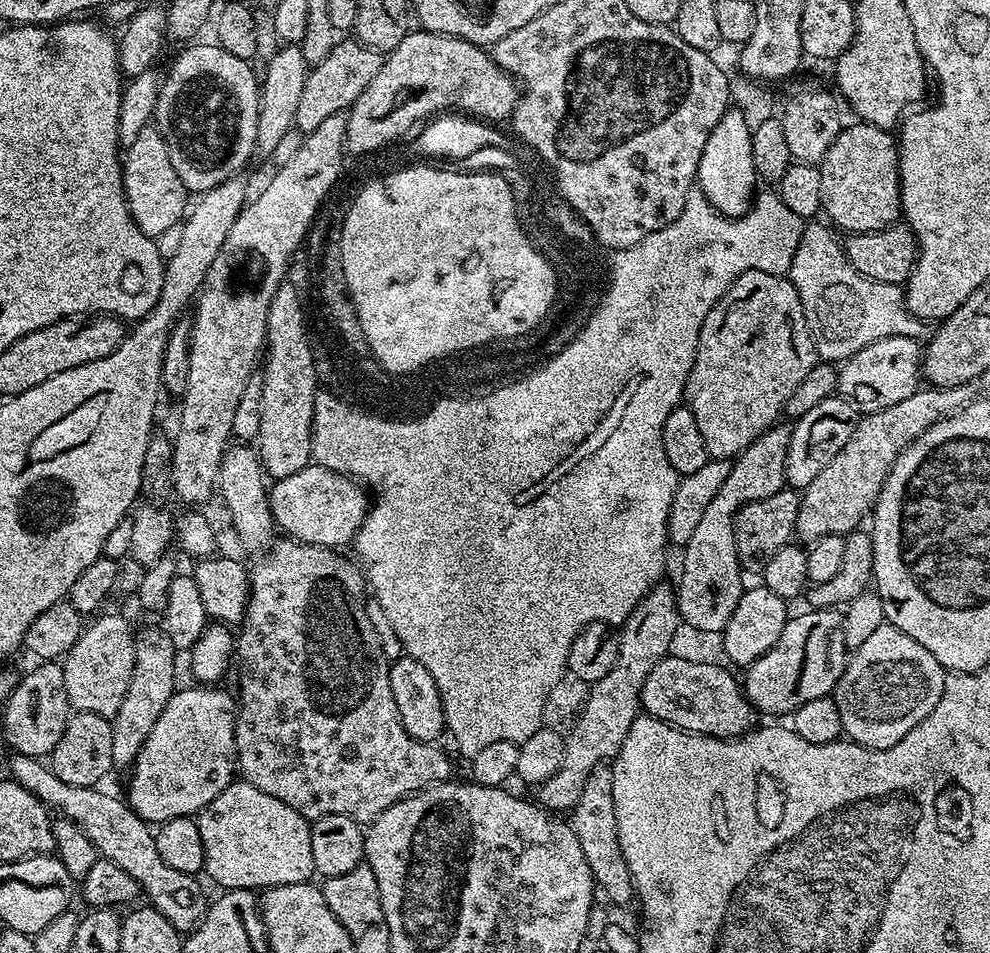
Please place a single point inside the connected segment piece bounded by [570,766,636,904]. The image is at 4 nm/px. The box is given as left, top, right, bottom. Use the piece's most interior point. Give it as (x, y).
(593, 819)

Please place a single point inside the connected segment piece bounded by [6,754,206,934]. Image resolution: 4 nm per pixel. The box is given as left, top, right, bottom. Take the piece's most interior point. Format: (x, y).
(120, 835)

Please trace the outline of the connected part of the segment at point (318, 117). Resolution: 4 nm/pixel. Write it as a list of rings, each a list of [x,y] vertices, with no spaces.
[[[354,38],[344,39],[333,46],[332,53],[324,61],[311,65],[306,86],[302,90],[302,98],[298,101],[295,127],[301,133],[318,130],[318,126],[326,122],[326,118],[347,113],[358,94],[362,94],[362,90],[370,86],[374,74],[382,70],[384,56],[381,53],[370,50]]]

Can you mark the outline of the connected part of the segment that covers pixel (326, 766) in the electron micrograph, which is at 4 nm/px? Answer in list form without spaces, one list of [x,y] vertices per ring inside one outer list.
[[[280,538],[257,559],[260,561],[256,565],[251,565],[244,623],[239,625],[238,635],[234,640],[234,656],[237,661],[240,659],[240,696],[238,692],[235,711],[236,767],[243,783],[254,786],[254,790],[262,790],[262,794],[270,794],[270,798],[278,798],[278,802],[286,802],[290,810],[298,810],[298,814],[302,814],[309,822],[330,814],[342,814],[361,826],[367,826],[390,806],[394,806],[394,802],[412,796],[432,784],[447,781],[451,777],[448,775],[452,772],[452,764],[448,761],[447,754],[439,752],[436,746],[424,744],[406,734],[398,718],[398,706],[394,706],[394,694],[390,694],[389,665],[380,652],[379,640],[375,636],[375,630],[371,628],[370,618],[367,617],[364,573],[360,571],[355,559],[347,560],[344,554],[334,548],[322,548]]]

